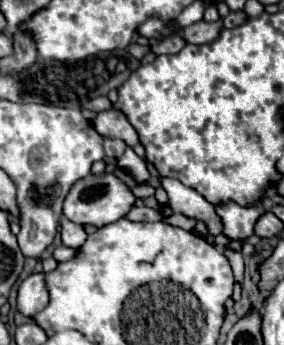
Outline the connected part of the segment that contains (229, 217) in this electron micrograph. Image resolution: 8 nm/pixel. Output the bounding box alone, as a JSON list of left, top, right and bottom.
[215,202,263,250]

